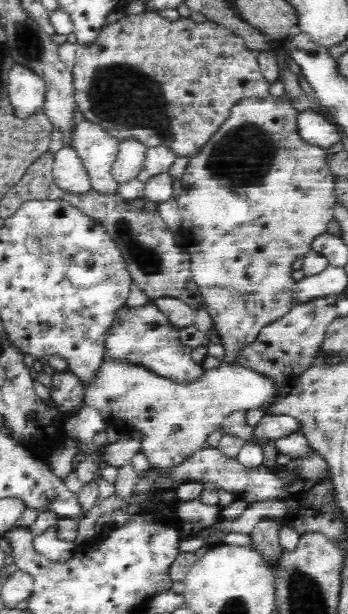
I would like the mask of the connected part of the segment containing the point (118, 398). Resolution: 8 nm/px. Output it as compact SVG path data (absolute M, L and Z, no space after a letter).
M109 354L104 356L99 368L95 370L95 378L91 378L91 382L82 382L84 404L95 407L109 424L126 431L134 429L142 432L144 437L141 451L149 459L149 464L153 468L165 469L180 466L194 452L203 449L207 436L219 431L222 422L231 413L261 409L263 405L273 404L281 394L281 386L270 375L235 362L223 363L217 368L206 370L198 381L184 385L163 378L163 375L155 374L142 364L129 362L125 358L111 358Z

